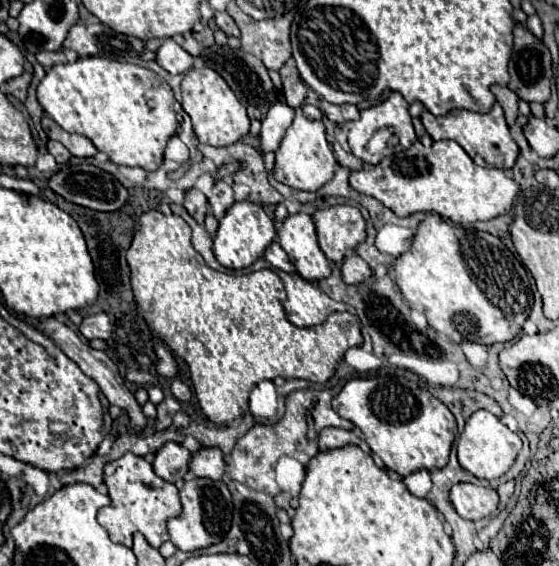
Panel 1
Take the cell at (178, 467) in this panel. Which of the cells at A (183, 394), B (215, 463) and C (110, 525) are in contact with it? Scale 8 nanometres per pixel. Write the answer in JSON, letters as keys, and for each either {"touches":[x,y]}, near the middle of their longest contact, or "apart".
{"A":"apart","B":{"touches":[188,463]},"C":{"touches":[161,476]}}

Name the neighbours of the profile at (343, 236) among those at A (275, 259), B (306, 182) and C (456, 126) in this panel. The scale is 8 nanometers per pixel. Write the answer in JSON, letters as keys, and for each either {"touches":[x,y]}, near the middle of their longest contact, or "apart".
{"A":"apart","B":"apart","C":"apart"}

